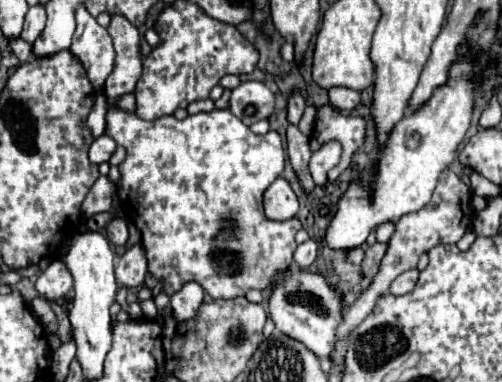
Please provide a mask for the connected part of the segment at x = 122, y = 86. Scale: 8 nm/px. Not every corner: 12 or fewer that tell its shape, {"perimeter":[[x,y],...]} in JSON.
{"perimeter":[[122,16],[108,32],[116,48],[108,100],[132,92],[142,74],[140,34]]}

